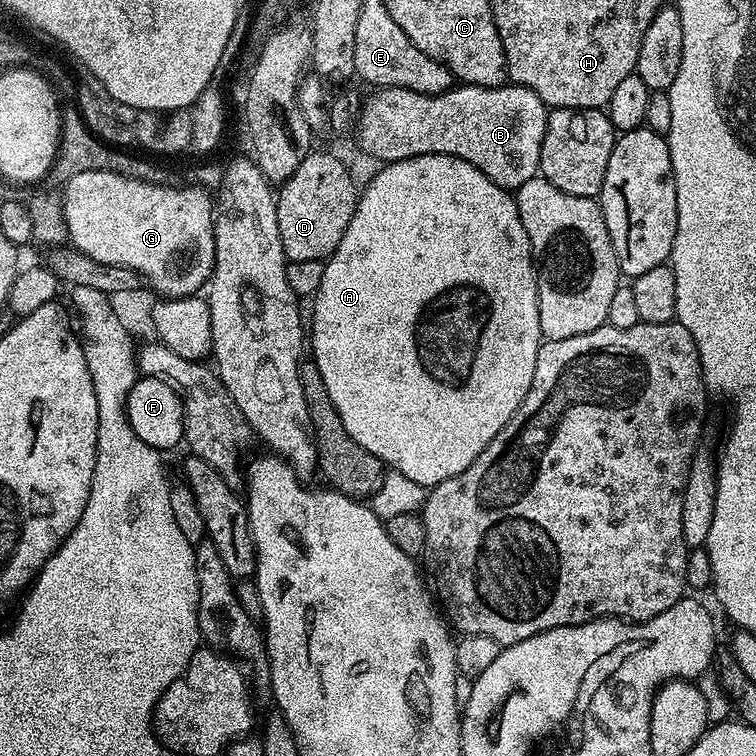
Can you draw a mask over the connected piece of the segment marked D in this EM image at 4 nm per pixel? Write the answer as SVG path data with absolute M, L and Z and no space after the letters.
M313 150L290 174L290 178L279 185L276 197L278 214L278 234L282 238L284 258L289 262L327 261L334 254L358 199L358 184L352 181L348 168L336 156L328 152Z

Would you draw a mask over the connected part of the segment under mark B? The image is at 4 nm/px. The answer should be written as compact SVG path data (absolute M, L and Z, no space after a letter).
M508 82L498 88L461 83L436 96L405 88L380 88L373 92L376 93L360 108L356 136L360 139L361 150L379 162L409 160L415 156L457 156L482 170L490 182L509 190L520 188L522 182L540 171L542 138L546 134L549 109L534 90Z

